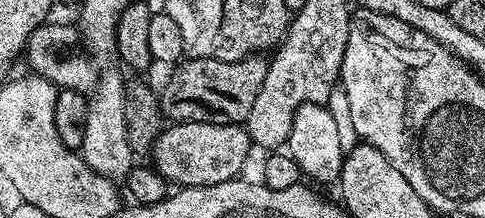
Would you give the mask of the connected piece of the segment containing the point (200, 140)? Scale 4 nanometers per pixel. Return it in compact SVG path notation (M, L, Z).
M181 121L163 130L151 149L150 159L156 172L177 186L213 185L237 180L243 174L240 172L248 161L248 152L253 149L253 141L243 124Z

